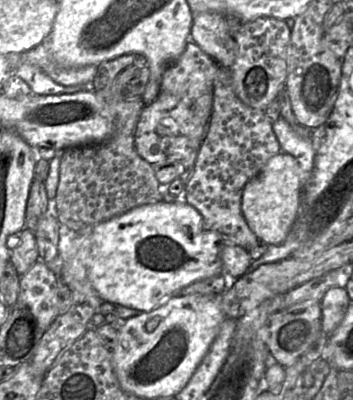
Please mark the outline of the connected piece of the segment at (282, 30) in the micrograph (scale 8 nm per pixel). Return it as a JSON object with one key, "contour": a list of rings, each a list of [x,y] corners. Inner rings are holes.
{"contour":[[[260,17],[242,22],[234,38],[237,45],[236,59],[229,70],[234,91],[244,104],[255,109],[265,110],[285,88],[290,36],[291,29],[286,20]]]}

